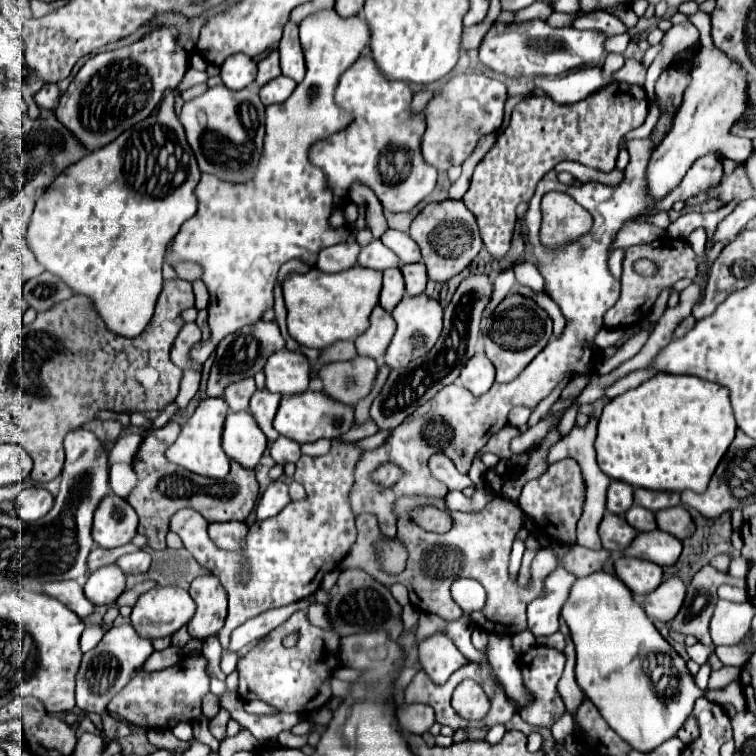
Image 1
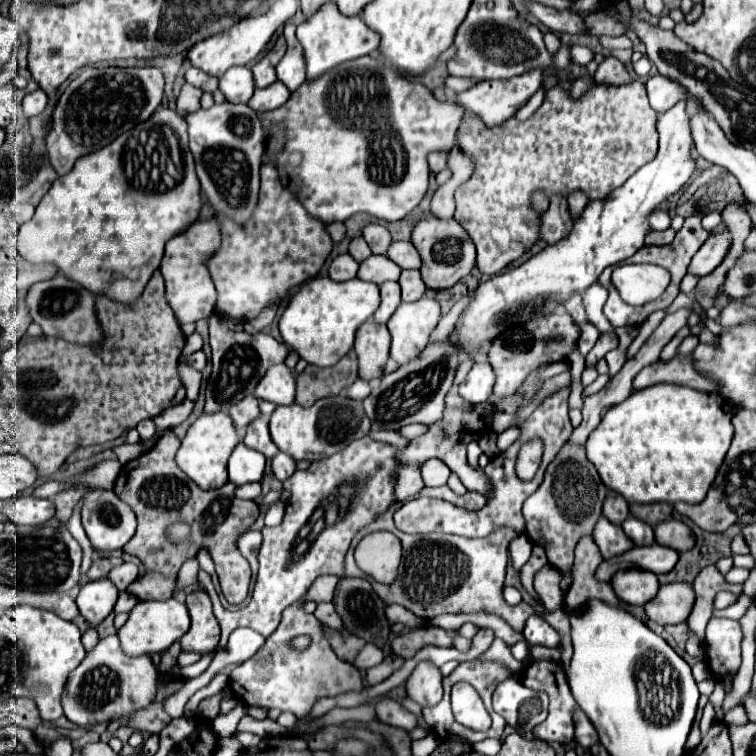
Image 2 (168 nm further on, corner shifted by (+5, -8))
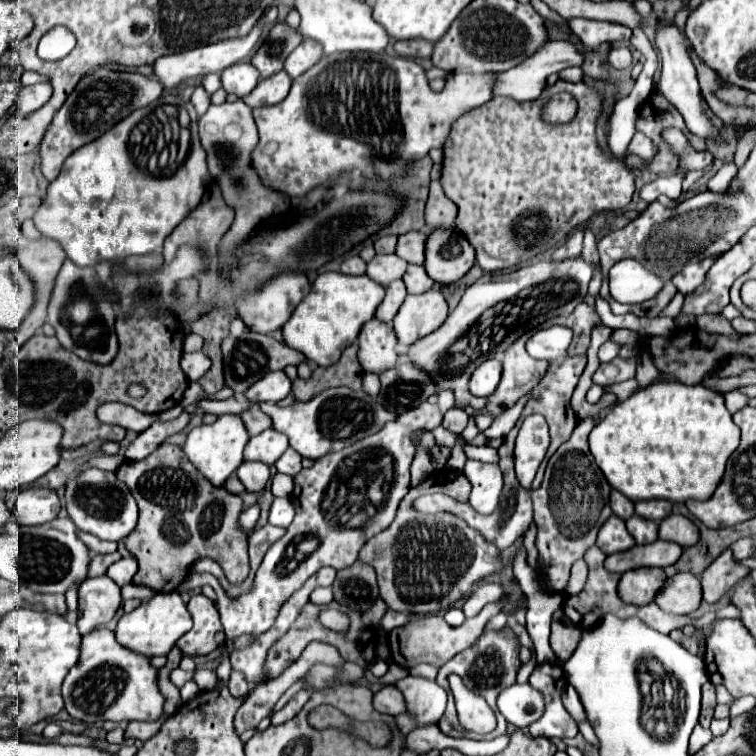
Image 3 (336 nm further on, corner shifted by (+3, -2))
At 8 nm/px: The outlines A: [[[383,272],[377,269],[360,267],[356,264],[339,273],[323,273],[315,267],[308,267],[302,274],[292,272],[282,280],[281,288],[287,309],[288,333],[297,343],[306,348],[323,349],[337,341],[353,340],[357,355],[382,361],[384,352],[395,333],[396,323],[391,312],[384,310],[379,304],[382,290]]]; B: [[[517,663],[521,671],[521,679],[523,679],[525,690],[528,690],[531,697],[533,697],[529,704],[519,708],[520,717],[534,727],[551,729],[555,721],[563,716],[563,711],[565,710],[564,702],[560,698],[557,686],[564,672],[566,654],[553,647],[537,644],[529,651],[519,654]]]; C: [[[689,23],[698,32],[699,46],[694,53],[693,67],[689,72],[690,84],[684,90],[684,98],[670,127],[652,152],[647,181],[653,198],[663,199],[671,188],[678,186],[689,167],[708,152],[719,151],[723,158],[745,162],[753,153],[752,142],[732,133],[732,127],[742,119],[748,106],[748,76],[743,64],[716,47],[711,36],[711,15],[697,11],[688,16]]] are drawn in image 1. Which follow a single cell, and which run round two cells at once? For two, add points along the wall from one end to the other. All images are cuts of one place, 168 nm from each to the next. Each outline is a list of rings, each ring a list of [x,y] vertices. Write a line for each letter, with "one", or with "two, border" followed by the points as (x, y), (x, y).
A: two, border (378, 304), (371, 310), (369, 325), (353, 340)
B: one
C: one

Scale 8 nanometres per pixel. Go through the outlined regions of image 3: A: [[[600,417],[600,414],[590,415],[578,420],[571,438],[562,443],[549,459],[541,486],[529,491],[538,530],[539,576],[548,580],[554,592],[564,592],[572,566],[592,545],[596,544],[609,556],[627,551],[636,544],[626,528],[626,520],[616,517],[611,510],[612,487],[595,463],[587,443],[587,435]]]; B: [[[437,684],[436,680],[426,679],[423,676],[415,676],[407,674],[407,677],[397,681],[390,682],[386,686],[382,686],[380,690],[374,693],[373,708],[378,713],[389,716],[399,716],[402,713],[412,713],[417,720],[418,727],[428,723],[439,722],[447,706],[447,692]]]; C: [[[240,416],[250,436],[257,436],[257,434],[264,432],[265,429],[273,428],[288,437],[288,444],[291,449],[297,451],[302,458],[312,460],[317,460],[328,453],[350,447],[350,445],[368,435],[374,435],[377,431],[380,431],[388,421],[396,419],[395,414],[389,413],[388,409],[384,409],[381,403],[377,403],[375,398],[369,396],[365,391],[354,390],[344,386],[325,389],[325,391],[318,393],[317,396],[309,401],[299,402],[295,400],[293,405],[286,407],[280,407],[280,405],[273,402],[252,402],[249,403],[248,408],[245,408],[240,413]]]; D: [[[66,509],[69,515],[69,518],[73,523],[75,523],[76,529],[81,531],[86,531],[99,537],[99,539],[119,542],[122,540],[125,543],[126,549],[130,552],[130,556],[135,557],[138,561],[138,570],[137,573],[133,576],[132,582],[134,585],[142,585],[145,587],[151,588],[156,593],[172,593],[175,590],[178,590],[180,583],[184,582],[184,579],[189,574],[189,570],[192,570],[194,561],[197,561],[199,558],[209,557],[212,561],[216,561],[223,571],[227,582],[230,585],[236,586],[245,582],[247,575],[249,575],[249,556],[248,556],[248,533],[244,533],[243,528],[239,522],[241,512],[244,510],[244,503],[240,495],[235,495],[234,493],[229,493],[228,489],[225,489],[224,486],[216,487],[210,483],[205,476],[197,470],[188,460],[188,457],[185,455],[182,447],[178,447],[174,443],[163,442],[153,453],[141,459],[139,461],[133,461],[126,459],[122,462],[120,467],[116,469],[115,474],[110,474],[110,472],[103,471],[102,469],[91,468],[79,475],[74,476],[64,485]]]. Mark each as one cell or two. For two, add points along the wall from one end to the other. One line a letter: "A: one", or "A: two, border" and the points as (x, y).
A: two, border (612, 514), (599, 527), (595, 539), (596, 543)
B: two, border (395, 683), (404, 698), (407, 711)
C: two, border (260, 402), (259, 408), (270, 419), (272, 427)
D: two, border (115, 474), (115, 477), (128, 489), (137, 506), (136, 524), (128, 535), (121, 539)

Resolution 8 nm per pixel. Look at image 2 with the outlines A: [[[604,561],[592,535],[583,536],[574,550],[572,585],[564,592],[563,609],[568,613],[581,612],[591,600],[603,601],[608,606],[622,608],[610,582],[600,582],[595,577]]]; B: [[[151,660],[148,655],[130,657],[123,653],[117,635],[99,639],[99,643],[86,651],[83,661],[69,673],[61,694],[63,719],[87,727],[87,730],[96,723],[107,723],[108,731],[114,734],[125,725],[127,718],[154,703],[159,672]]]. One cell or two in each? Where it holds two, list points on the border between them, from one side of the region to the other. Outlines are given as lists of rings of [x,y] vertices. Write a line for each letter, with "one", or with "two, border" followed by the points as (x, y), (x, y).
A: one
B: one

